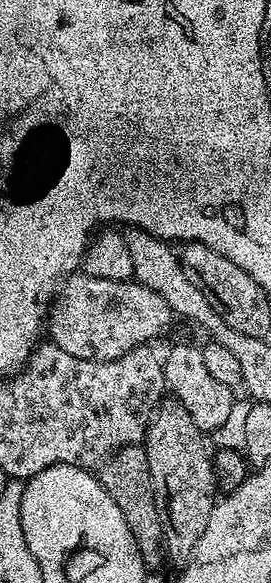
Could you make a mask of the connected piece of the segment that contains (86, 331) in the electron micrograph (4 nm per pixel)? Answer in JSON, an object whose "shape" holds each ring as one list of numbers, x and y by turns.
{"shape":[[73,272,63,279,58,293,52,300,46,319,46,334,62,352,82,360,105,362,135,346,151,343,171,322,174,315,170,304,141,282,129,280,98,280,83,272]]}

